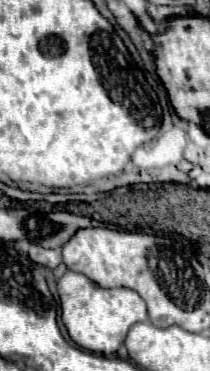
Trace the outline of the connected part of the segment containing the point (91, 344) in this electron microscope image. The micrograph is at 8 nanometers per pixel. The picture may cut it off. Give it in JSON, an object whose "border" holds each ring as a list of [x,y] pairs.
{"border":[[[67,271],[59,283],[59,297],[61,297],[61,319],[69,331],[69,337],[83,349],[103,355],[115,355],[117,349],[125,343],[129,329],[139,323],[147,321],[147,305],[145,301],[131,289],[117,287],[117,289],[103,289],[89,281],[85,275]]]}

